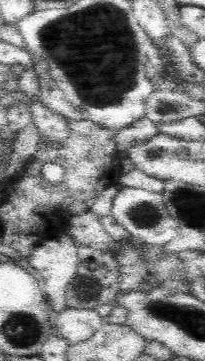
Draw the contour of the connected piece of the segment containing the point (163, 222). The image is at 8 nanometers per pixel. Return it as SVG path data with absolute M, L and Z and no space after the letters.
M121 187L113 203L112 216L130 232L132 237L146 242L151 247L165 245L172 239L177 240L180 235L177 220L165 206L162 193Z

